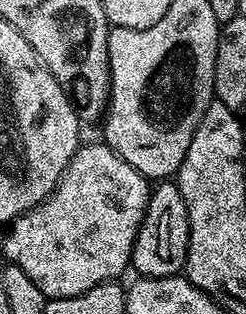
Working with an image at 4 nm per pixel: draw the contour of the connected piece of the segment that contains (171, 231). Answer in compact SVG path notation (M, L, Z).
M155 183L150 189L150 201L142 225L138 227L136 234L136 242L132 250L133 271L138 271L139 277L164 278L179 275L186 267L189 237L188 210L184 206L184 198L180 194L177 183Z

